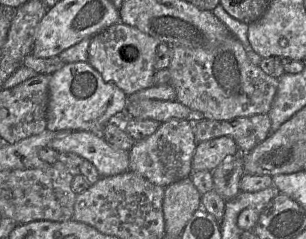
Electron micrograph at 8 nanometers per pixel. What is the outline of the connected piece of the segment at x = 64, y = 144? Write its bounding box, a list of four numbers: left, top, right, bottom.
[50,131,129,177]

